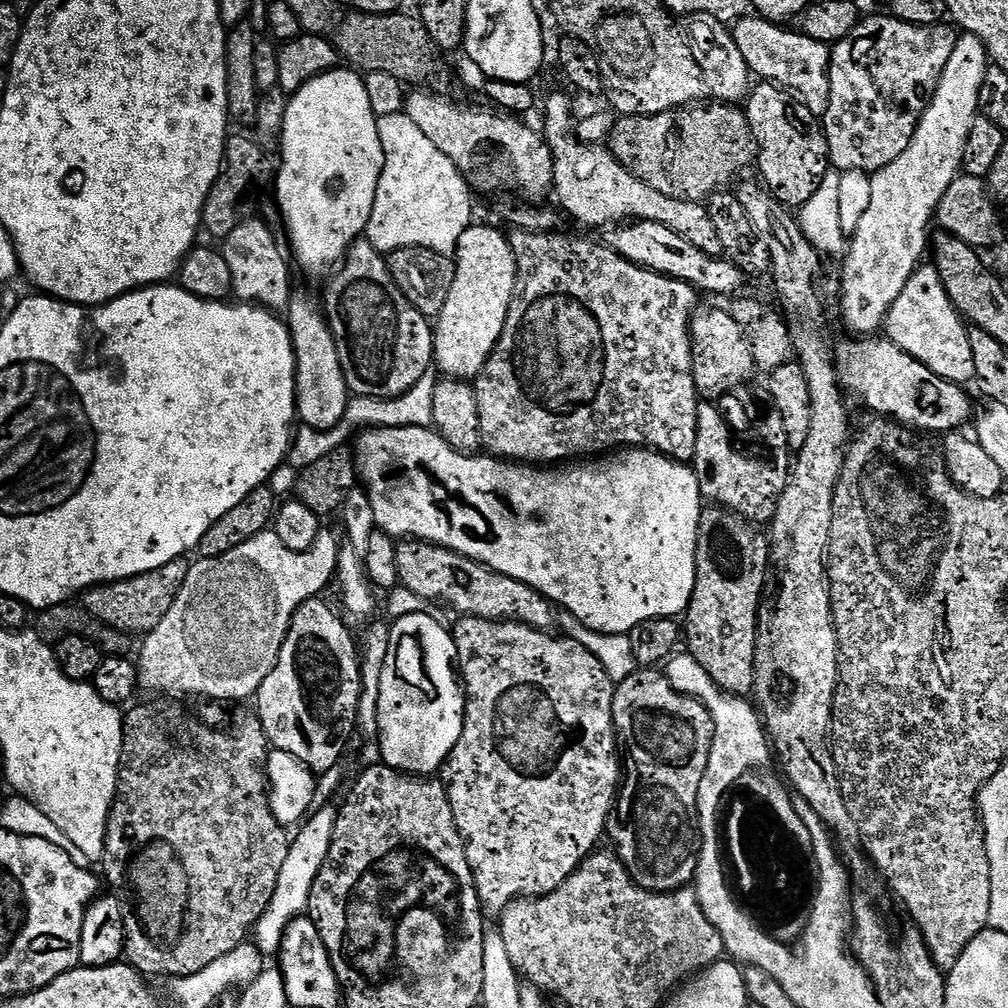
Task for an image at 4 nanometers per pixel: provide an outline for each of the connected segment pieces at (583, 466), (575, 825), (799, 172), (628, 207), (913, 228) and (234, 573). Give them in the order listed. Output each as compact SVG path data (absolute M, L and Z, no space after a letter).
M369 428L355 437L354 459L359 483L366 489L370 506L374 506L374 522L377 529L393 538L424 540L454 550L466 558L476 560L506 574L534 591L540 592L553 605L578 618L590 630L605 632L611 636L630 634L639 624L650 620L676 618L687 613L696 585L696 547L698 546L698 522L702 511L702 497L698 478L687 463L677 462L671 456L663 456L647 448L629 447L616 450L607 458L596 458L591 462L576 462L571 466L525 466L520 462L509 462L491 454L469 454L454 450L440 437L440 433L429 428Z
M460 616L450 631L456 643L458 672L462 677L462 687L466 697L464 702L464 729L454 746L454 750L444 761L442 783L450 810L454 814L456 829L464 840L464 853L476 883L476 893L480 907L485 913L505 912L516 900L548 896L566 878L573 876L583 860L592 855L596 844L605 835L612 806L616 802L622 783L622 760L618 755L616 723L612 717L616 684L606 674L602 662L586 650L577 640L561 638L552 632L539 632L525 624L514 624L509 620L486 620L477 616Z
M760 82L749 91L746 97L746 113L749 128L756 140L755 163L760 164L760 176L763 187L772 193L774 199L792 210L799 210L820 188L822 178L830 171L828 163L828 143L824 137L824 125L808 107L800 101L799 96L778 84Z
M552 96L544 104L542 131L552 147L554 162L554 196L580 224L588 228L607 229L613 222L648 221L669 227L675 234L698 247L710 256L723 253L722 238L714 230L707 207L703 203L676 200L650 188L646 181L638 179L613 158L607 147L599 143L579 142L568 136L572 124L572 104L564 96Z
M967 34L957 35L950 62L946 62L946 70L942 70L942 78L934 90L928 109L924 111L920 125L916 127L910 146L906 146L906 150L902 150L902 154L898 154L898 158L894 158L890 166L872 176L870 207L866 209L866 214L862 214L858 230L851 233L850 243L843 257L844 273L840 276L840 312L844 315L845 326L852 332L858 332L854 334L871 337L883 329L890 306L894 306L898 294L902 294L906 282L923 261L920 259L923 258L924 251L929 251L928 223L933 223L936 207L942 202L942 194L950 190L950 182L961 175L966 138L970 138L970 126L974 126L980 111L979 91L982 90L989 67L988 51L982 46L982 42Z
M269 530L258 533L254 538L250 538L250 542L242 542L242 546L238 546L226 554L197 559L197 564L195 562L189 563L186 582L182 586L182 590L178 590L178 598L174 598L174 606L170 606L166 618L162 618L162 622L158 622L156 629L143 637L144 645L140 648L140 660L138 659L139 687L141 689L149 688L152 692L185 692L188 696L208 696L204 698L211 698L216 702L244 700L247 696L248 699L255 697L259 687L262 686L262 682L266 681L266 676L274 670L275 664L279 660L279 652L282 650L283 643L286 642L295 612L307 600L319 597L322 593L320 591L328 583L333 583L341 545L340 540L336 541L334 533L324 530L321 531L320 537L314 542L314 546L310 550L295 552L286 546L282 546L282 542L276 536L275 531Z

